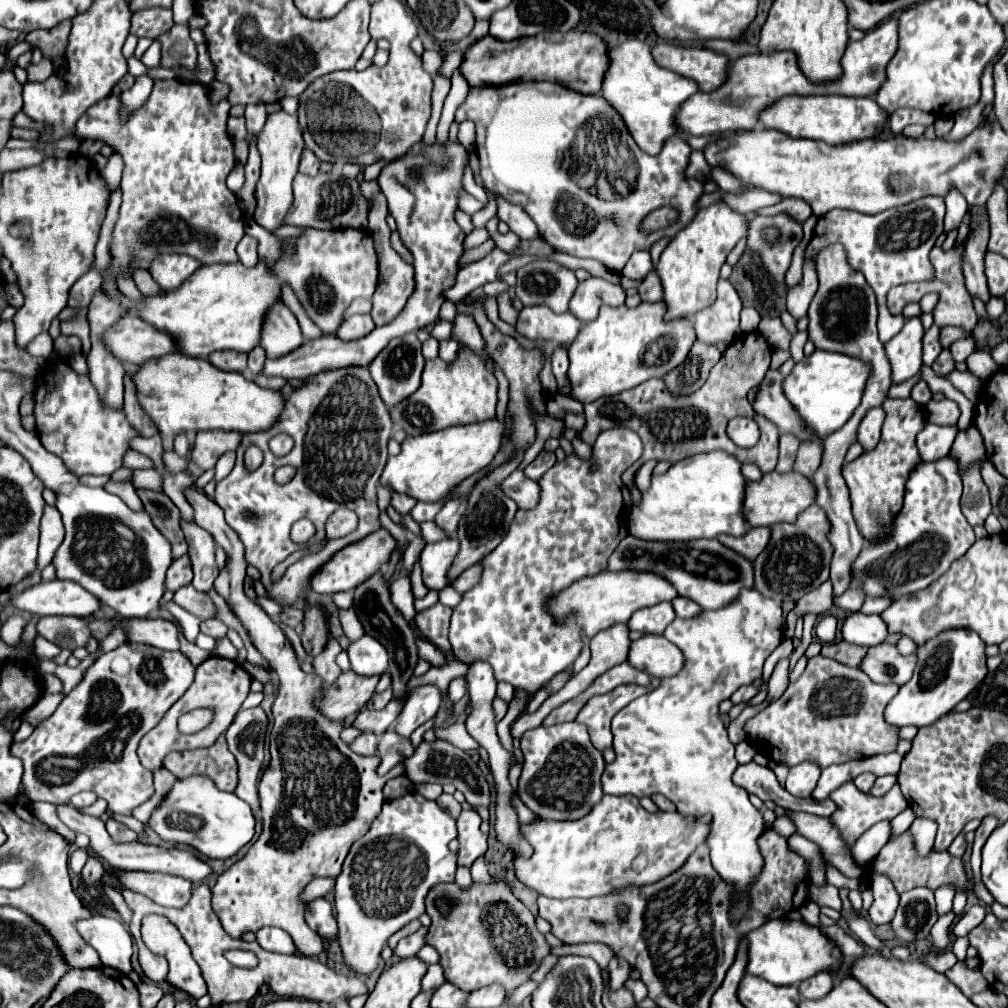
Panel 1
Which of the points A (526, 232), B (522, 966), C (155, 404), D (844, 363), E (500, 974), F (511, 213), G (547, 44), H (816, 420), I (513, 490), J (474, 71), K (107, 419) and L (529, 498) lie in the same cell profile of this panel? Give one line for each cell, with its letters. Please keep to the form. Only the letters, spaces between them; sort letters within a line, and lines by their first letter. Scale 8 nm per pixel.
A F
B E
C
D H
G J
I L
K

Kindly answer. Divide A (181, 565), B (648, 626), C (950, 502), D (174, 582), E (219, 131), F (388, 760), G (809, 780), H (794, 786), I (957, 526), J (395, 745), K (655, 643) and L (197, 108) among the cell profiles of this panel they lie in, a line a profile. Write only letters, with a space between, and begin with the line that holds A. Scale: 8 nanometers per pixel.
A D
B
C I
E L
F J
G H
K

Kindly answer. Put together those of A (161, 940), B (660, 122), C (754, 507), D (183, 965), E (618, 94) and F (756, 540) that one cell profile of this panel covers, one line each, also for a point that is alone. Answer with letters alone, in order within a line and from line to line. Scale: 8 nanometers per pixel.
A D
B E
C
F

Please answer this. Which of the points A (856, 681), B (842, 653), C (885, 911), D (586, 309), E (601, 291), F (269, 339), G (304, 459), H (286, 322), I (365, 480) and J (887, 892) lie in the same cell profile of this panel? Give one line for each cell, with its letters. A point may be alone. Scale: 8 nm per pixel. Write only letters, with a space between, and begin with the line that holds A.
A
B
C J
D E
F H
G I

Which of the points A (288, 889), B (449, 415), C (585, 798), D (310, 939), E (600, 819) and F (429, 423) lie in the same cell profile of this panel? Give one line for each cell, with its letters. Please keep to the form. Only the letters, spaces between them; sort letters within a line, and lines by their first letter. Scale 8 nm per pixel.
A D
B F
C
E

